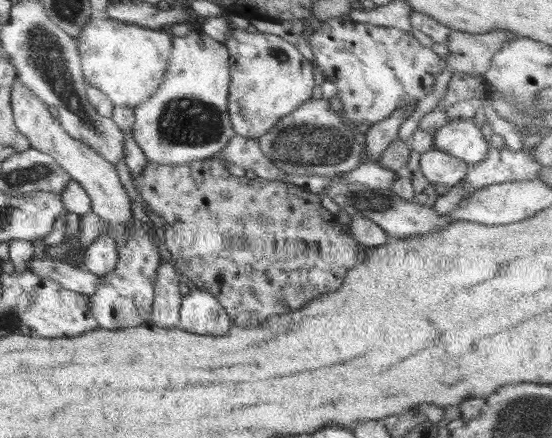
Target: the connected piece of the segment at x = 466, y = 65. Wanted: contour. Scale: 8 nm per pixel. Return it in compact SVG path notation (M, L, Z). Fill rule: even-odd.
M501 29L481 34L453 30L447 40L446 62L454 71L482 76L487 72L493 55L505 43L518 37L517 33Z

